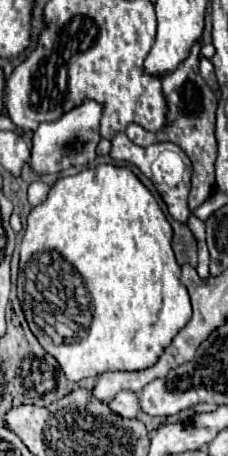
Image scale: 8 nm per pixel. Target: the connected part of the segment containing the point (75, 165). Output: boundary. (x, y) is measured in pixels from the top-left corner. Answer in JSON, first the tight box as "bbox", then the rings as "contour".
{"bbox":[30,101,102,173],"contour":[[[84,101],[80,107],[72,109],[66,115],[62,115],[58,121],[54,121],[54,123],[40,123],[40,127],[34,131],[34,137],[32,137],[30,163],[32,163],[34,171],[36,173],[62,173],[62,171],[68,173],[68,171],[80,171],[88,163],[92,163],[96,159],[96,145],[100,141],[100,135],[98,135],[100,115],[102,115],[102,107],[96,101]]]}

